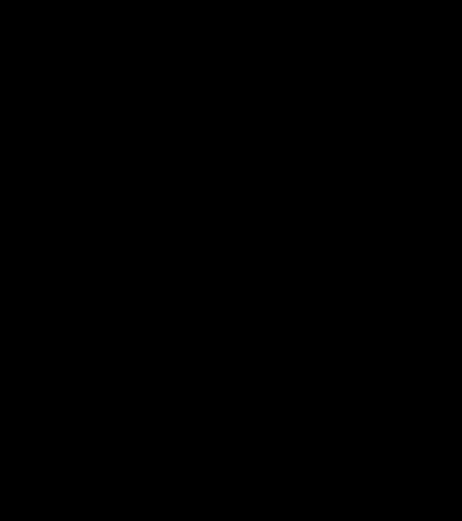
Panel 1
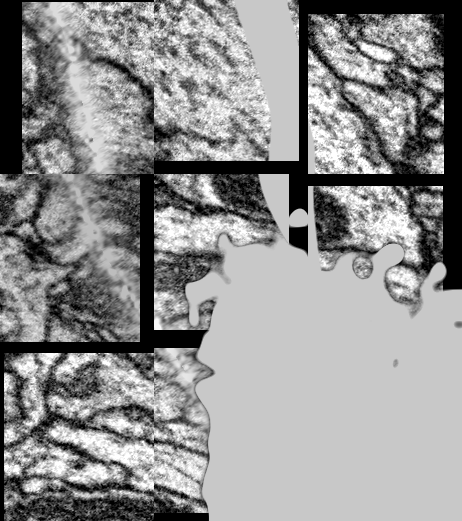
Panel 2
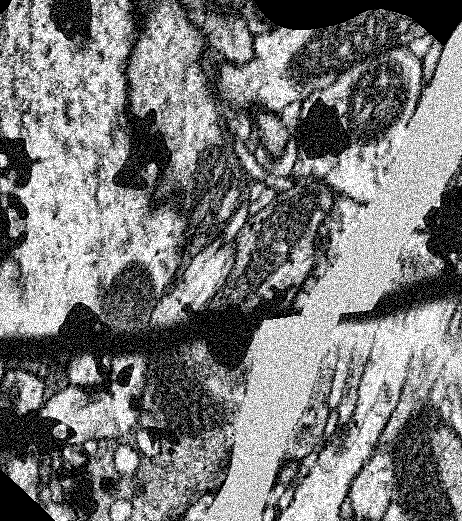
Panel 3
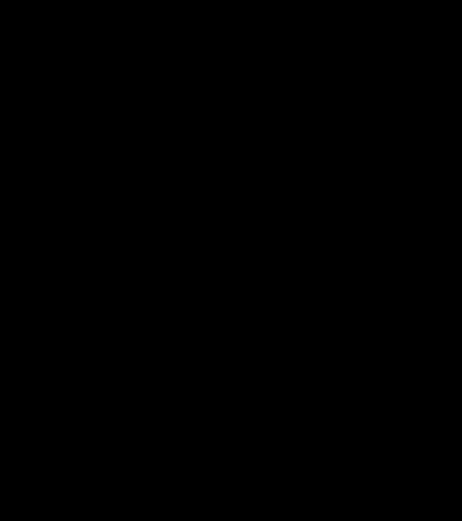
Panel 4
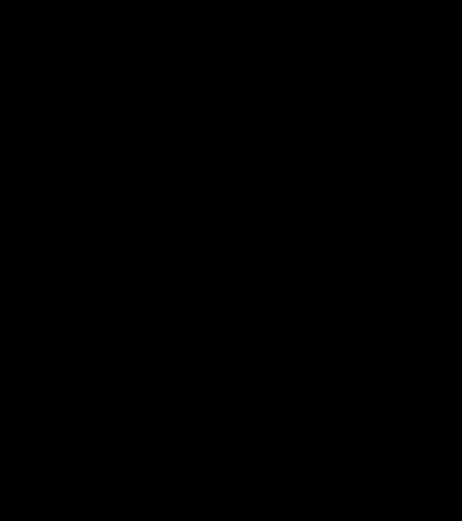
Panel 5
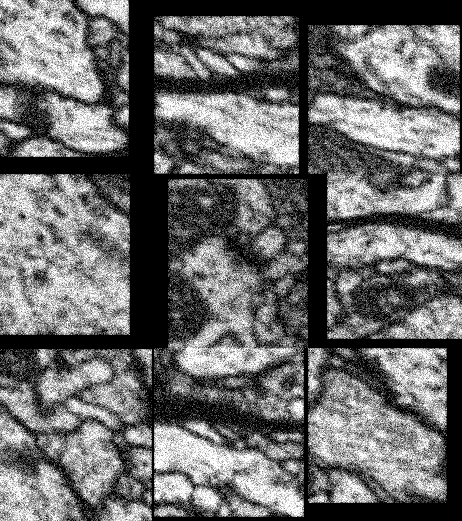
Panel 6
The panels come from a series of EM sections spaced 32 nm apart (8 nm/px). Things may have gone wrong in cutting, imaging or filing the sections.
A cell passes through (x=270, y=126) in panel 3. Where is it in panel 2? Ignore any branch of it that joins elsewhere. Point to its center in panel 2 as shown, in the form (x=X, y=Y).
(x=55, y=218)

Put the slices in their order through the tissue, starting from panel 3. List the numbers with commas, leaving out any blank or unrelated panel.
3, 2, 6

